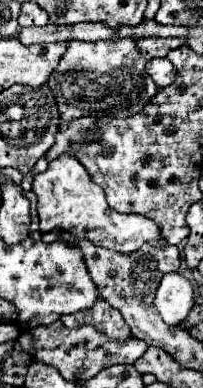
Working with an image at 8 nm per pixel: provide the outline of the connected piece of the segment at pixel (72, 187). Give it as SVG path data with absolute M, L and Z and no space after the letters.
M60 155L58 159L50 161L48 169L34 177L32 191L38 197L40 231L52 231L56 227L62 227L78 239L88 239L94 245L114 249L118 253L138 251L144 243L152 243L154 247L166 245L164 237L160 235L160 227L156 227L152 219L116 213L108 205L102 187L98 187L88 177L86 169L76 159L72 159L72 155Z

